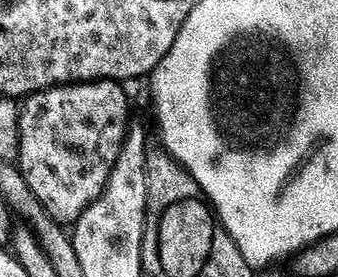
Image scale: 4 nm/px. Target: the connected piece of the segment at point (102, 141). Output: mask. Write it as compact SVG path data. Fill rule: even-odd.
M116 81L73 83L66 87L52 87L49 91L40 91L37 95L27 96L27 98L23 100L20 109L20 157L18 166L20 172L26 177L26 185L30 185L34 197L38 197L38 201L48 210L49 217L51 217L55 223L75 225L82 215L102 197L107 183L110 181L111 171L118 161L119 153L123 147L125 135L128 132L130 124L130 117L128 117L128 95L120 87L123 86Z

